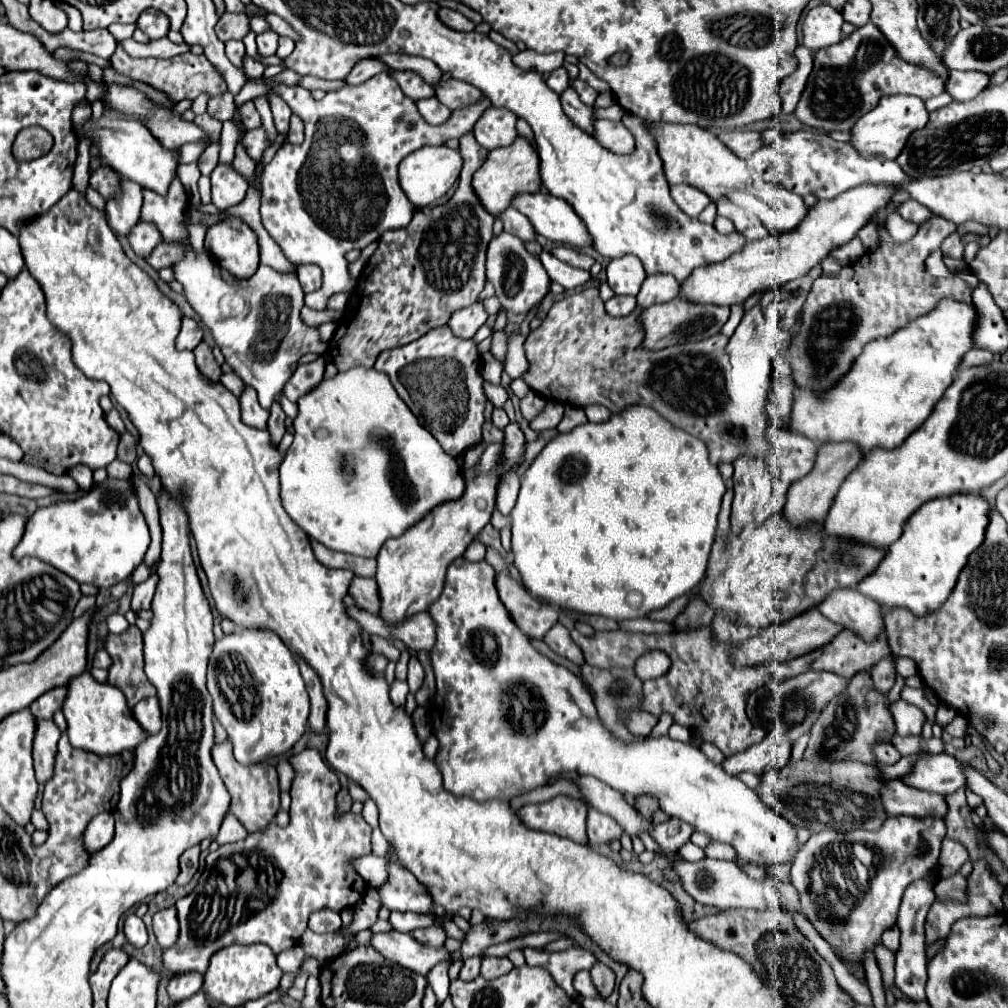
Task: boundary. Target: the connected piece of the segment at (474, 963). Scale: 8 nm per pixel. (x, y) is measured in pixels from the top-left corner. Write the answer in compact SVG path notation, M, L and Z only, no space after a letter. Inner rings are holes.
M469 957L469 959L465 959L465 965L463 965L459 977L463 981L473 981L479 975L479 967L481 967L481 957Z

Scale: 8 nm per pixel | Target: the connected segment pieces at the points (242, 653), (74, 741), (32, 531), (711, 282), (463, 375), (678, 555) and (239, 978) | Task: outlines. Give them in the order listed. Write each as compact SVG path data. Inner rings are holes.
M237 629L215 643L213 655L209 659L207 689L213 697L213 711L217 721L225 727L229 741L233 743L235 759L241 765L263 763L271 757L287 753L303 735L309 717L309 699L305 691L299 665L289 651L289 647L271 631L245 631Z
M89 671L69 681L67 697L61 711L67 721L67 735L71 745L97 755L123 753L125 749L135 749L139 743L147 739L145 731L133 719L133 713L125 703L125 695L109 683L95 681Z
M107 477L103 483L93 483L93 487L75 501L59 501L37 509L29 517L25 535L15 547L13 557L23 559L29 555L43 559L77 583L89 583L101 589L125 581L143 563L149 541L149 529L139 509L131 477Z
M859 185L851 191L845 191L837 199L817 201L815 207L807 213L805 221L795 231L779 237L769 235L761 241L749 241L743 251L731 255L729 259L695 269L693 275L683 283L681 297L693 303L735 305L743 303L753 293L765 293L769 289L783 287L791 279L803 277L811 267L819 265L829 255L829 251L851 241L857 231L871 219L871 215L887 205L893 193L895 191L891 187L883 185Z
M437 327L423 335L421 339L395 347L379 355L375 369L389 375L391 385L395 387L397 395L407 403L411 413L423 421L423 427L431 431L431 435L439 441L443 451L451 457L459 457L465 449L477 445L481 441L481 429L485 423L483 409L485 409L485 391L483 391L483 377L481 377L481 355L477 351L475 341L463 341L451 333L449 327Z
M631 405L623 413L611 415L611 419L605 423L585 423L585 425L575 427L569 433L557 435L553 441L547 443L547 447L539 453L533 465L525 471L515 509L511 511L513 565L519 571L521 583L527 589L527 593L533 595L537 601L543 601L551 607L559 607L559 609L583 613L583 615L609 617L615 621L645 617L651 611L659 611L667 607L675 597L689 593L703 579L705 569L707 569L709 551L711 551L713 537L715 537L717 515L719 515L723 493L725 493L725 481L721 479L719 469L709 463L709 453L703 441L695 439L693 435L687 435L683 429L673 427L671 423L661 419L651 407ZM629 593L641 595L641 603L637 607L633 607L627 601Z
M229 945L211 957L203 975L203 993L213 1001L227 1007L241 1007L251 999L259 999L279 987L283 971L277 965L275 953L267 945Z

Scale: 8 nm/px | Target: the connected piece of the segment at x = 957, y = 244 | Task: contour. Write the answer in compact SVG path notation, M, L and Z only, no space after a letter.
M953 233L953 235L949 235L949 237L943 241L941 250L946 256L963 260L964 245L963 241L961 241L961 235L959 235L959 233Z

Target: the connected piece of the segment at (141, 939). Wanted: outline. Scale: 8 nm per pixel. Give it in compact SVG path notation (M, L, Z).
M127 915L125 919L125 937L129 939L131 945L135 945L137 949L141 949L145 943L147 943L147 929L145 929L145 923L135 915Z

